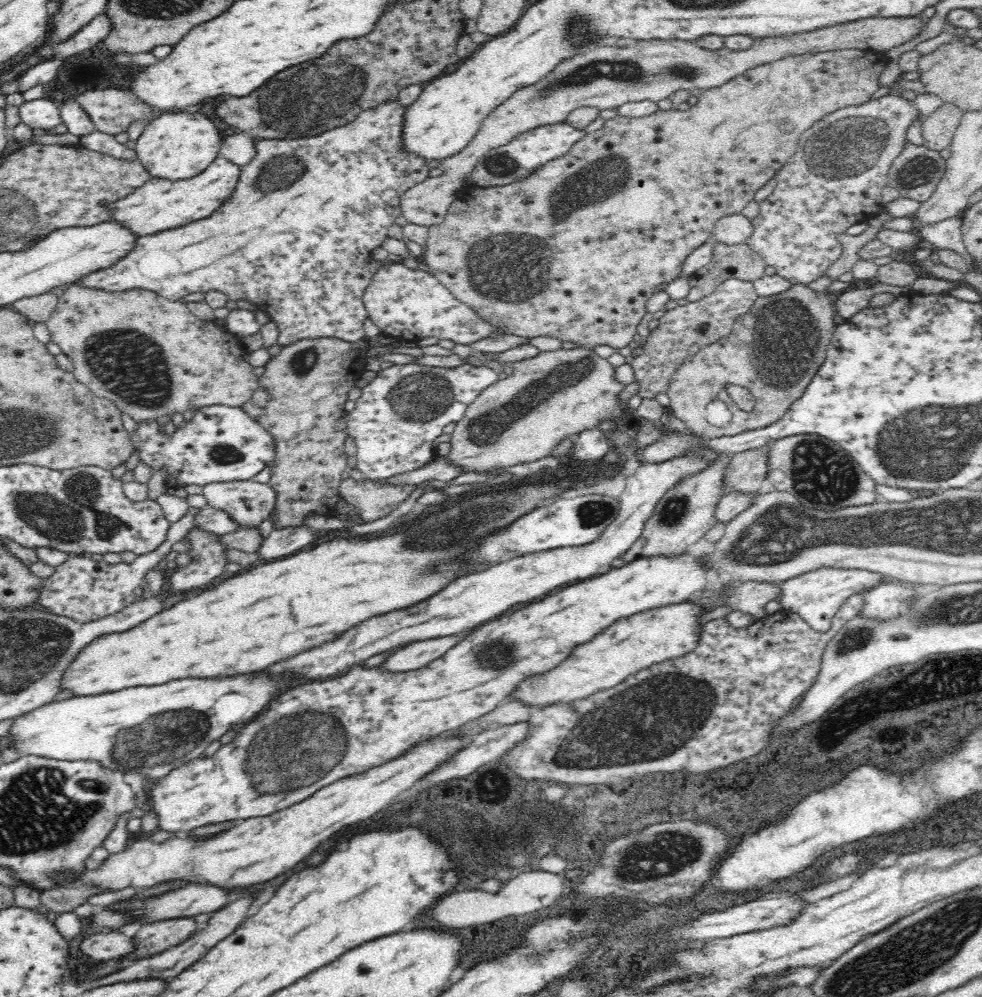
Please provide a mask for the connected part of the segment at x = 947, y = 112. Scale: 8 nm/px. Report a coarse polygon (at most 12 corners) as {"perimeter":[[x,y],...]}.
{"perimeter":[[944,103],[921,122],[923,145],[951,146],[965,113]]}

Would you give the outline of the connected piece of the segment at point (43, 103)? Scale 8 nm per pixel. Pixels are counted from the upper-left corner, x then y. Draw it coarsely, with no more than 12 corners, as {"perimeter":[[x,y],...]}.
{"perimeter":[[48,98],[24,101],[22,123],[49,130],[63,121],[58,106]]}

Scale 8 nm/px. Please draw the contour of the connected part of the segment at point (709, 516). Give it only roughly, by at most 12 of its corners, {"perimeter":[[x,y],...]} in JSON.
{"perimeter":[[732,455],[660,499],[641,537],[621,556],[682,555],[716,524]]}

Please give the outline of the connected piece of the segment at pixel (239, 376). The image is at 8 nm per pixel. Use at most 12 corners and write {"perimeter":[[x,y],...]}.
{"perimeter":[[70,285],[46,321],[136,423],[241,407],[238,336],[148,290]]}

